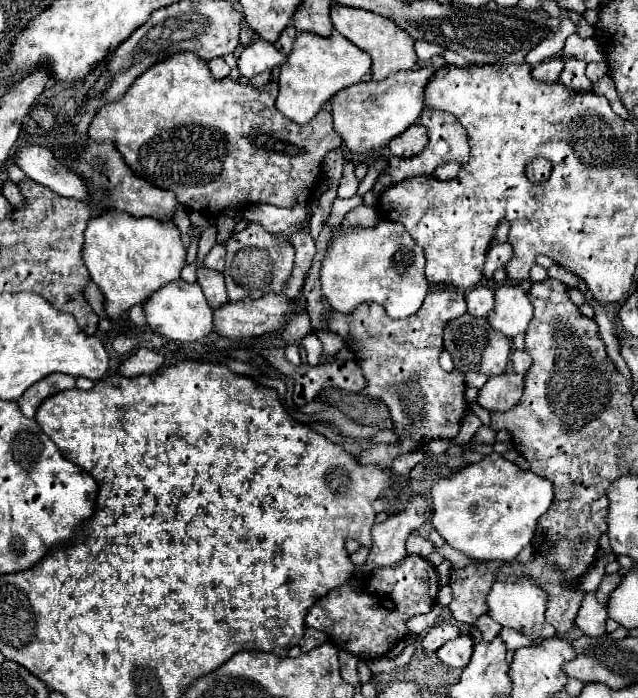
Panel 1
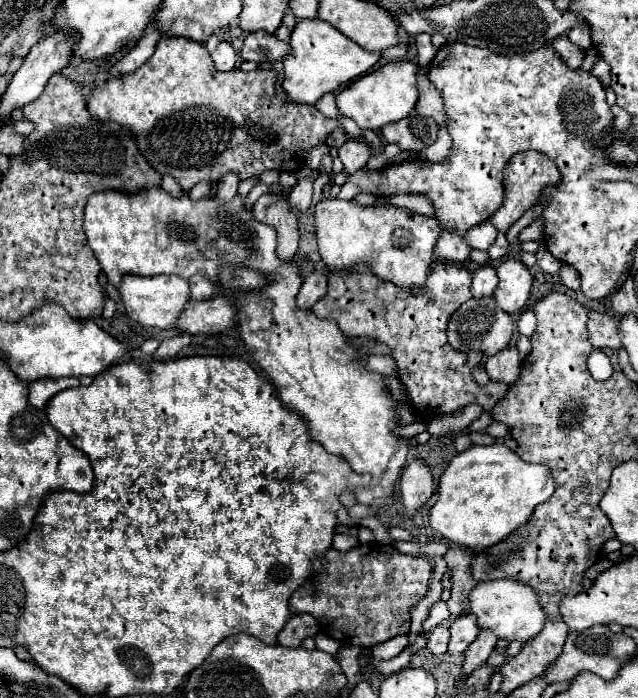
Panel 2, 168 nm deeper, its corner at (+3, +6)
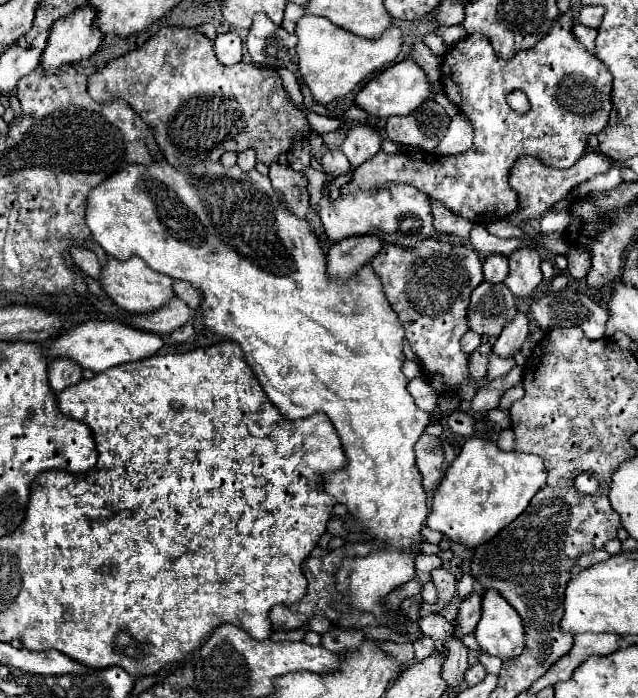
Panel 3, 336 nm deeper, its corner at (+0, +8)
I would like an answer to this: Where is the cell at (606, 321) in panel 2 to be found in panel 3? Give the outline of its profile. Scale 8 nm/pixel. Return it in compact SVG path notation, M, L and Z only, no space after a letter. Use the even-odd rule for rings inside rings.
M568 288L556 294L544 294L532 302L530 310L542 332L554 326L578 326L590 340L606 338L610 310L586 294L576 294Z

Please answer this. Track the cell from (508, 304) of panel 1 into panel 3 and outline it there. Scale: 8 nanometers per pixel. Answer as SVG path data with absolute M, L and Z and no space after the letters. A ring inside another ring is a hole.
M520 248L508 256L510 272L506 276L506 286L516 298L528 298L542 282L540 254L532 248Z

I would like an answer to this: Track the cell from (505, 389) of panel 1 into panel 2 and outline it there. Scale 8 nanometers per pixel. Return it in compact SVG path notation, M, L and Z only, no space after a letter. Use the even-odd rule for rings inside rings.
M515 346L503 348L495 356L489 356L485 362L485 370L489 372L491 380L501 380L505 384L513 384L521 370L521 358Z

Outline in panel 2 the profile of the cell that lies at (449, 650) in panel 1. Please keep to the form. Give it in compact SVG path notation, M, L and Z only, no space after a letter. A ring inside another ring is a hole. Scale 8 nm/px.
M467 612L467 614L459 616L457 620L453 620L453 624L451 624L449 630L451 630L449 654L461 654L461 652L465 652L469 648L469 644L475 640L475 636L479 634L475 614Z

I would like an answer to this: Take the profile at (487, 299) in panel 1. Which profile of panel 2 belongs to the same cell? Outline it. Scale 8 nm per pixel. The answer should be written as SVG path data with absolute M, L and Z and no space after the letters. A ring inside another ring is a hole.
M483 264L479 268L475 268L473 272L473 284L471 284L471 292L473 298L483 298L483 296L491 296L493 290L497 288L497 270L491 264Z

